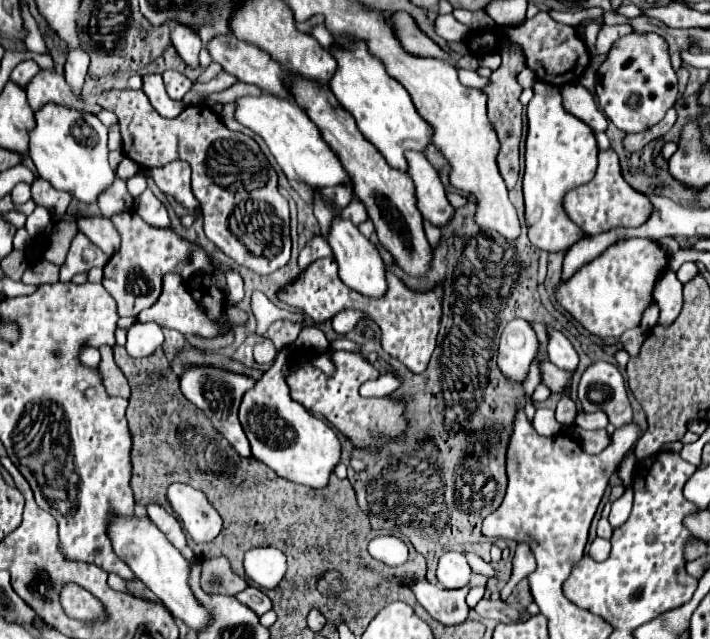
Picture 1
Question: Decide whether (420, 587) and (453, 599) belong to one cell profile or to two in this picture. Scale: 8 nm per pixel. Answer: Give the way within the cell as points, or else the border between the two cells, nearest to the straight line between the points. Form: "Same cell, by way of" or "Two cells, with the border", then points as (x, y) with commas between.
Same cell, by way of (437, 596)

